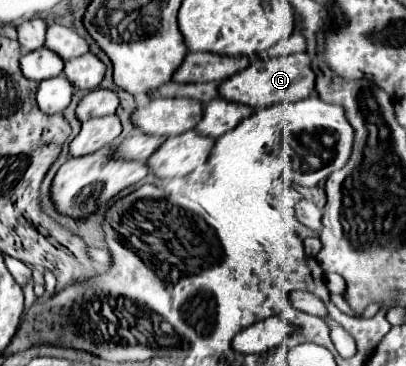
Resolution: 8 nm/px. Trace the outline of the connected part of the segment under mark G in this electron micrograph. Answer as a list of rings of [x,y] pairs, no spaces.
[[[307,53],[287,55],[287,57],[275,57],[267,61],[255,61],[241,73],[235,73],[231,79],[221,83],[221,97],[249,105],[253,109],[257,107],[269,107],[281,101],[301,101],[315,93],[315,73],[311,69],[311,59]]]

